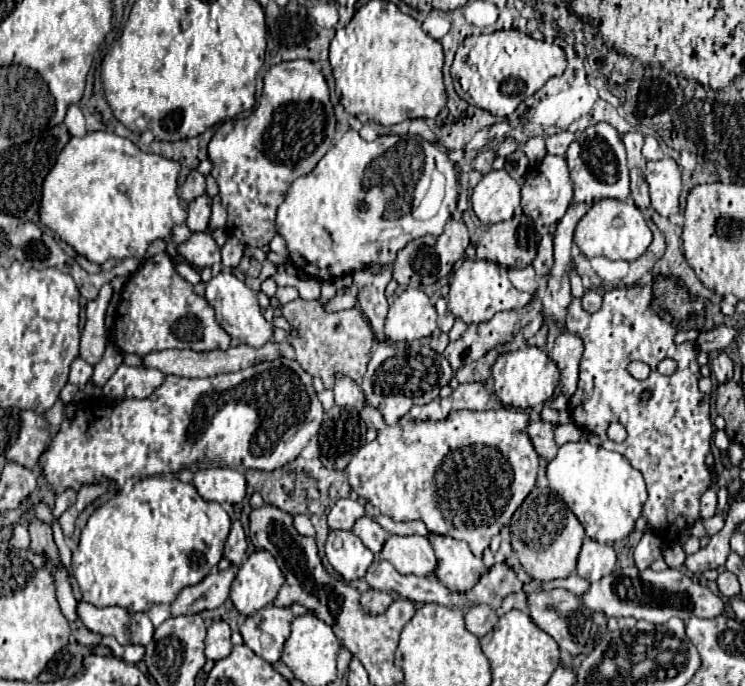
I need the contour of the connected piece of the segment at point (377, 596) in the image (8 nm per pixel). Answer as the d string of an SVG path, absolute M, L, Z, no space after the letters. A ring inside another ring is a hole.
M367 591L361 595L361 607L365 607L365 611L369 615L381 615L381 611L385 611L391 605L391 595L383 593L383 591Z

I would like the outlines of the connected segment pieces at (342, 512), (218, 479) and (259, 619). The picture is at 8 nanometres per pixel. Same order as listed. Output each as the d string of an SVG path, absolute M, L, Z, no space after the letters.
M339 499L333 509L327 515L327 525L329 529L351 529L353 523L365 515L365 509L361 503L353 499Z
M231 467L197 469L193 485L203 499L217 501L217 503L237 505L245 499L247 493L245 475Z
M275 605L265 607L259 613L247 617L245 623L241 625L243 641L265 661L277 663L281 661L291 621L293 621L291 609Z

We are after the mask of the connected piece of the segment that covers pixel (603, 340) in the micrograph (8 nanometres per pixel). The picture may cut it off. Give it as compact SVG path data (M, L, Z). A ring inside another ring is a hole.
M653 283L645 285L633 285L633 287L619 287L603 293L603 305L595 313L587 313L581 305L581 299L577 299L577 307L569 307L567 313L567 331L581 337L585 343L585 353L581 359L581 371L579 371L579 387L569 399L569 415L573 423L581 429L587 429L601 437L603 447L609 451L617 451L625 455L635 469L643 473L643 479L647 483L647 501L643 505L643 517L647 519L651 531L669 547L673 545L679 535L691 527L699 519L699 499L707 491L711 483L711 473L705 465L705 457L711 449L711 435L713 435L713 423L711 423L711 397L701 393L697 387L697 381L701 377L699 373L699 347L695 341L685 341L677 345L673 341L677 327L665 319L659 317L657 311L651 307L653 303ZM665 357L671 357L677 361L677 371L671 377L663 377L657 373L657 363ZM631 361L643 361L651 367L651 373L645 381L637 381L629 375L627 365ZM651 389L651 401L641 403L639 395L641 391ZM619 421L627 429L627 439L623 443L613 443L607 437L607 427Z

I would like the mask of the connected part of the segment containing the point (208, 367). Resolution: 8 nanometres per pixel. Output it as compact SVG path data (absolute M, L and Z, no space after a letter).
M267 343L259 349L249 347L249 345L237 345L237 347L229 347L227 351L205 351L205 353L197 353L197 351L189 351L189 349L181 349L181 351L151 351L149 355L141 357L143 367L155 367L159 371L163 371L165 375L179 375L179 377L211 377L211 375L221 375L221 373L231 373L231 371L239 371L245 369L249 365L253 365L257 359L259 361L273 361L277 359L277 343Z

